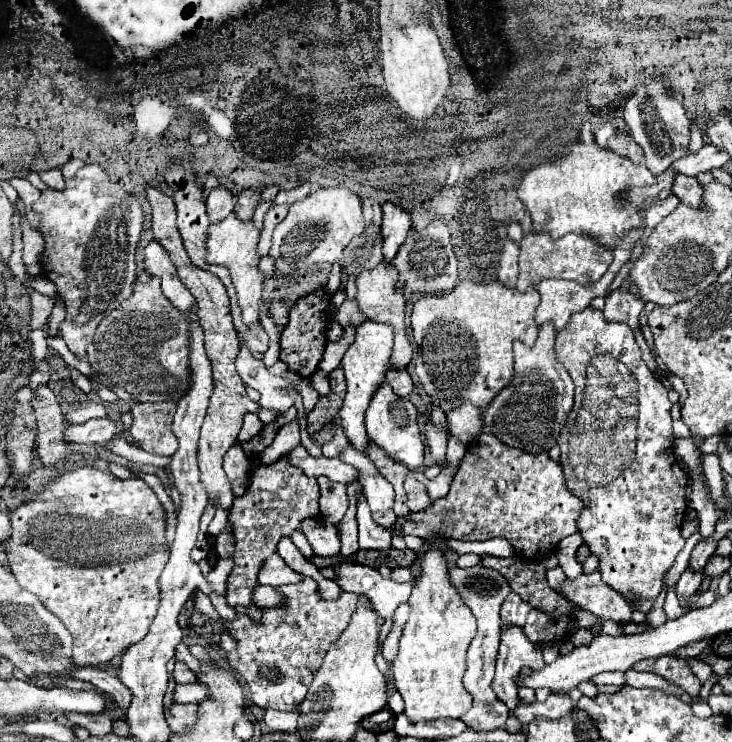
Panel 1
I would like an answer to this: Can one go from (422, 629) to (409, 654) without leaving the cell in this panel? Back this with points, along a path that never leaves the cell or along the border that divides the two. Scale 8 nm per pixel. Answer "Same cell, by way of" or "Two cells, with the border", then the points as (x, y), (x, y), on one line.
Same cell, by way of (416, 642)

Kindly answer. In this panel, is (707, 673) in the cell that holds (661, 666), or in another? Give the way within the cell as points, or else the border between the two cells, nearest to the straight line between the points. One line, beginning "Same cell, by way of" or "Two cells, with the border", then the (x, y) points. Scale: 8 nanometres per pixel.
Two cells, with the border (685, 660), (687, 665), (691, 667), (691, 671), (698, 677), (699, 681), (703, 683)

